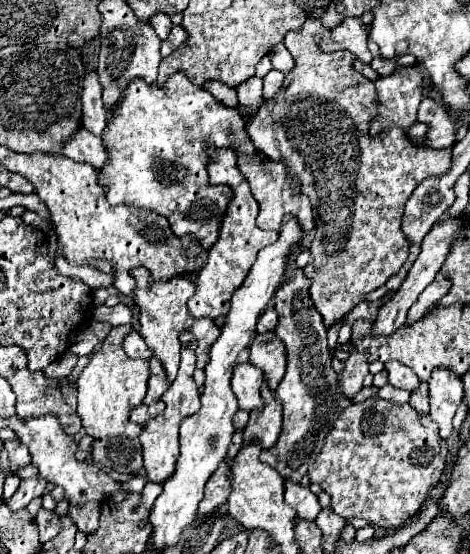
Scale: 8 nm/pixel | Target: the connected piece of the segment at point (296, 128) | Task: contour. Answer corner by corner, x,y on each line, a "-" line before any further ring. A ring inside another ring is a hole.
302,32
286,34
284,44
292,52
296,66
290,74
286,74
280,92
258,108
246,132
260,154
276,162
286,162
288,170
302,184
302,192
312,202
316,228
310,252
314,262
304,268
304,274
312,280
310,298
316,310
322,314
324,326
330,328
344,320
356,304
366,300
366,294
384,286
388,278
398,274
398,270
404,266
410,256
410,240
400,228
404,204
414,192
416,184
430,176
444,176
448,172
452,164
452,146
444,150
434,150
428,146
404,148
407,137
400,128
393,128
378,138
370,138
368,122
376,114
378,106
374,102
374,84
352,68
356,56
350,52
324,54
318,48
318,40
322,38
326,36
304,36

